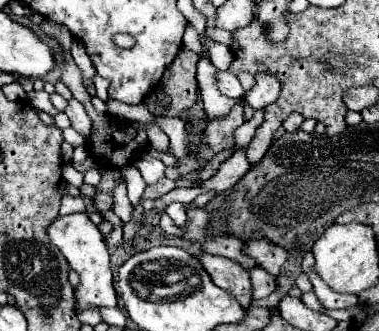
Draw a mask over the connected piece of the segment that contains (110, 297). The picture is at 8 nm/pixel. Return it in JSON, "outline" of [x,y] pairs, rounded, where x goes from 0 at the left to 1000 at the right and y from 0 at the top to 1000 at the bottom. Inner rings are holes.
{"outline":[[[187,644],[187,650],[156,650],[135,680],[124,686],[129,728],[172,770],[187,813],[208,825],[214,861],[198,873],[203,934],[224,934],[235,921],[272,921],[272,927],[309,927],[309,891],[298,873],[298,825],[288,801],[288,758],[272,734],[272,710],[261,704],[261,686],[245,680],[235,650],[219,644]]]}

